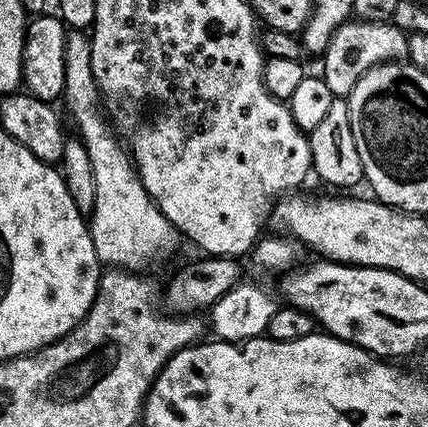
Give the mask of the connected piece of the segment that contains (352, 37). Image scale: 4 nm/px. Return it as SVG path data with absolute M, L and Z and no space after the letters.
M349 18L342 26L338 26L338 30L334 30L334 38L330 38L330 46L322 57L322 75L326 86L330 86L333 97L347 98L354 90L358 78L366 74L366 70L385 62L400 62L407 57L408 36L396 30L391 30L384 36L384 30L384 24L359 18Z

